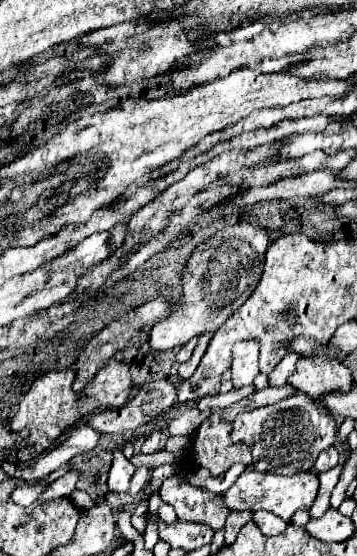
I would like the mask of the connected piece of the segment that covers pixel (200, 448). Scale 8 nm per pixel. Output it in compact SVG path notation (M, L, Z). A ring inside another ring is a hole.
M212 411L210 417L206 417L202 421L202 425L192 433L190 437L190 449L184 449L184 467L188 471L194 471L194 469L208 469L212 473L212 477L218 477L222 473L226 473L234 463L244 463L244 465L250 465L252 463L252 455L250 455L250 449L244 445L244 443L234 443L230 439L230 429L232 429L232 423L226 421L222 417L222 413L218 411Z

